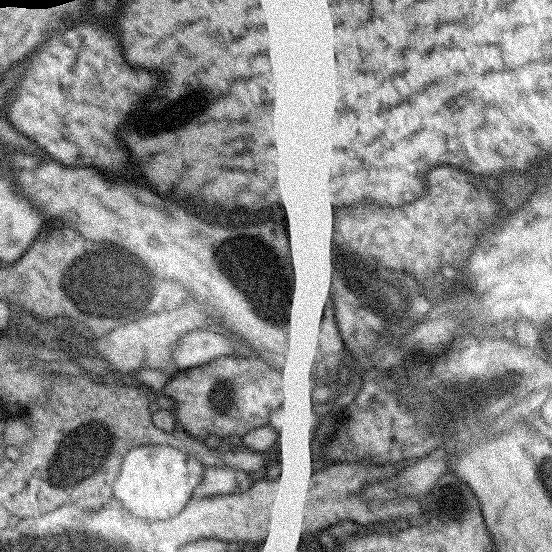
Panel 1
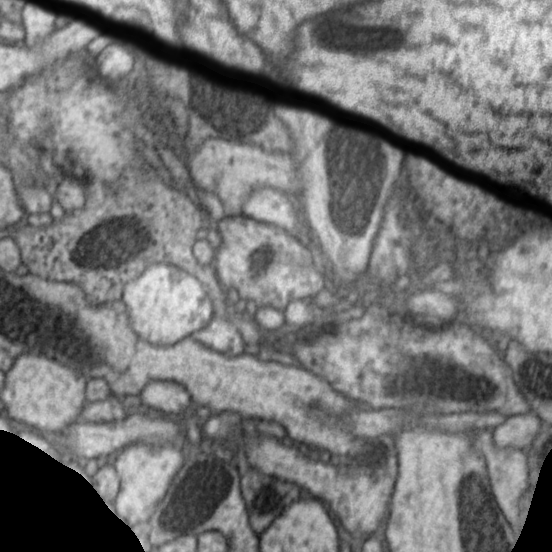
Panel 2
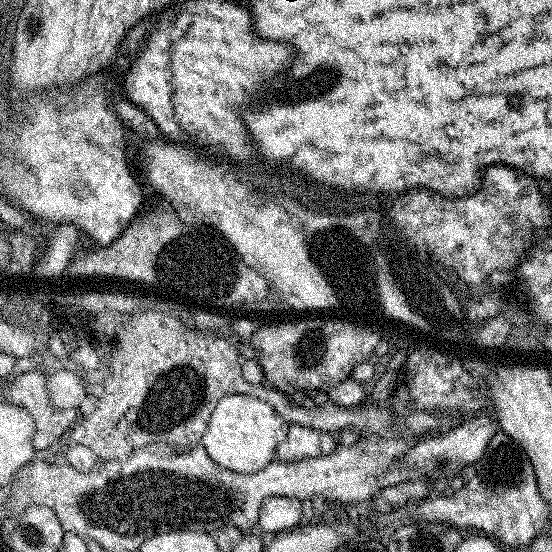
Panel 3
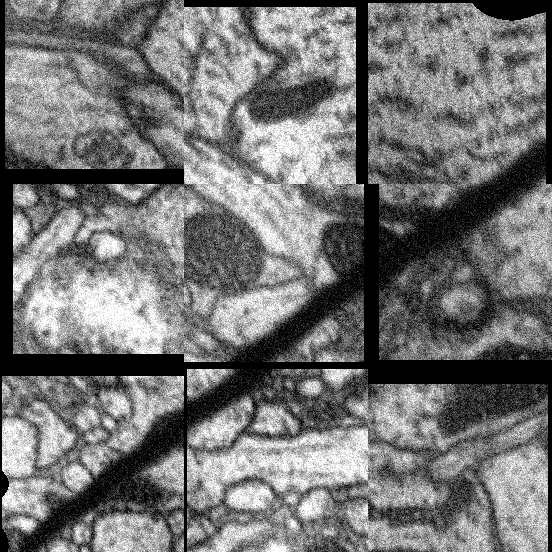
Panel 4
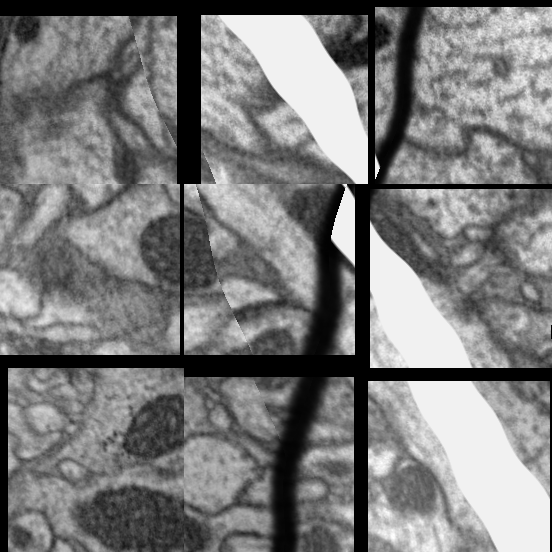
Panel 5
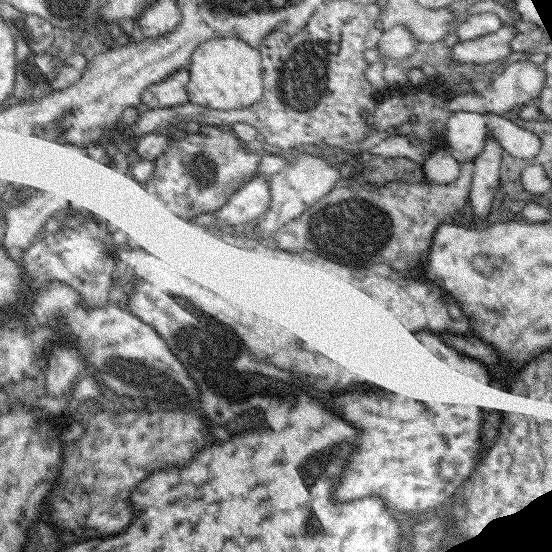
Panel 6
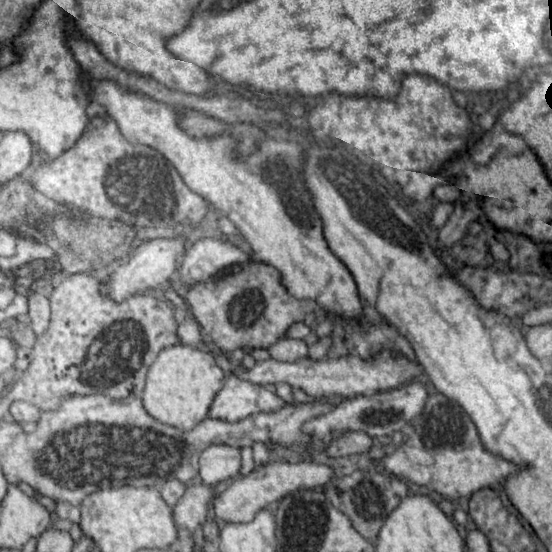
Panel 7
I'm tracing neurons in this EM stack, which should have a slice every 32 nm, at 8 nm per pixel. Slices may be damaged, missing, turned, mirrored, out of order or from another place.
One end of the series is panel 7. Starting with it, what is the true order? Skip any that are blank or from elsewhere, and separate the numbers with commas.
7, 5, 3, 6, 1, 2, 4

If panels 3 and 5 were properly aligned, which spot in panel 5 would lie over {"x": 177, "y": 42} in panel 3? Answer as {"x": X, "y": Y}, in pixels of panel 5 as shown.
{"x": 159, "y": 29}

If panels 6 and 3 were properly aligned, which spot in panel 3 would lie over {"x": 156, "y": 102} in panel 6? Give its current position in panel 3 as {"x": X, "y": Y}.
{"x": 322, "y": 436}

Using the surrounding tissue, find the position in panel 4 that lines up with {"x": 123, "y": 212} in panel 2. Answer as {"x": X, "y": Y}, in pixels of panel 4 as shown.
{"x": 172, "y": 405}

